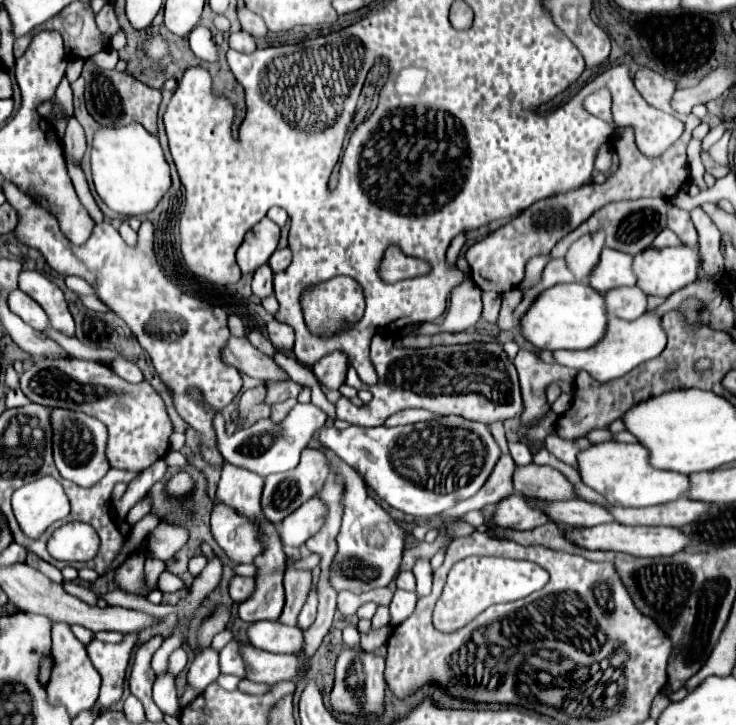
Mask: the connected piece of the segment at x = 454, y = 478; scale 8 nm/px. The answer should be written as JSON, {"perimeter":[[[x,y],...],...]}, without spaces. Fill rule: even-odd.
{"perimeter":[[[440,416],[428,422],[394,428],[348,426],[346,430],[338,430],[334,426],[324,426],[318,438],[346,464],[356,468],[366,480],[366,486],[386,504],[416,520],[440,516],[458,500],[474,496],[500,458],[500,448],[488,426],[458,416]]]}

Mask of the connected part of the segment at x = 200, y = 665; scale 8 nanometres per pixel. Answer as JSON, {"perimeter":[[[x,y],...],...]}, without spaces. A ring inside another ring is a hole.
{"perimeter":[[[212,646],[204,648],[192,662],[188,670],[188,682],[202,692],[210,682],[214,682],[220,674],[220,664],[218,664],[218,652],[212,650]]]}

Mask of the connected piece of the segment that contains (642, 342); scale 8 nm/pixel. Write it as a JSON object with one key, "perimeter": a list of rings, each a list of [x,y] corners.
{"perimeter":[[[640,316],[636,320],[620,320],[620,318],[608,318],[608,332],[604,332],[604,340],[600,344],[594,344],[586,350],[558,350],[552,352],[554,362],[560,366],[586,370],[594,380],[608,382],[612,378],[620,378],[628,374],[632,368],[660,356],[660,352],[666,346],[666,334],[660,326],[660,316]]]}

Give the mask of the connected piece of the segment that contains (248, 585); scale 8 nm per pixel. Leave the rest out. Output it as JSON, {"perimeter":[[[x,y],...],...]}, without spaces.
{"perimeter":[[[234,576],[230,582],[230,596],[236,604],[244,602],[248,596],[252,596],[252,592],[256,590],[256,580],[254,578],[242,578],[242,576]]]}

